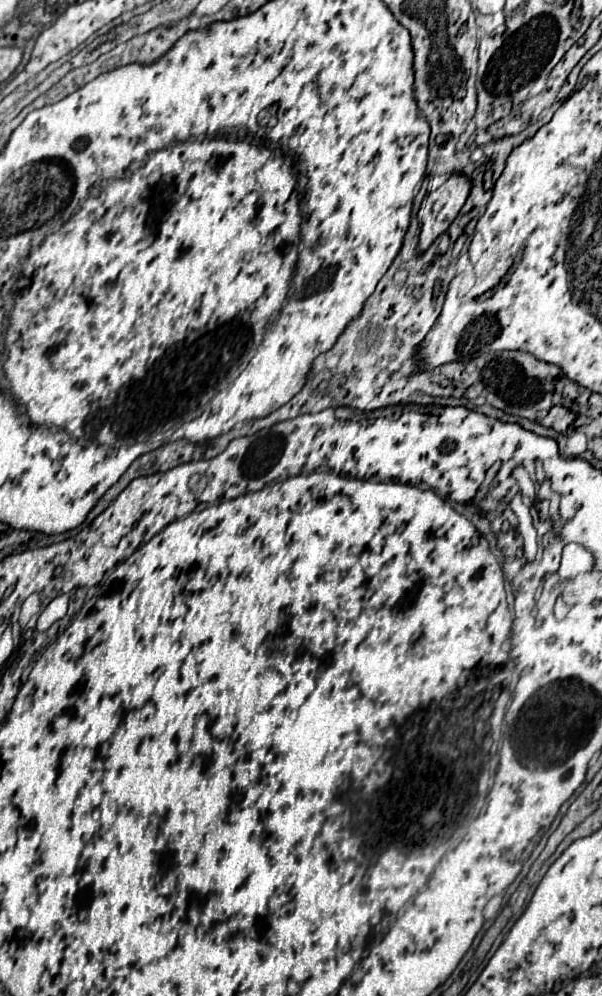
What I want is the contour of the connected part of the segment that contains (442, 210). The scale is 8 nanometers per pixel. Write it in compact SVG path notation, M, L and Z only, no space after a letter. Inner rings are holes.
M454 172L440 188L426 196L418 212L418 218L422 222L418 244L420 252L424 252L442 232L448 230L448 226L454 222L460 208L464 206L470 188L470 178L464 172Z

